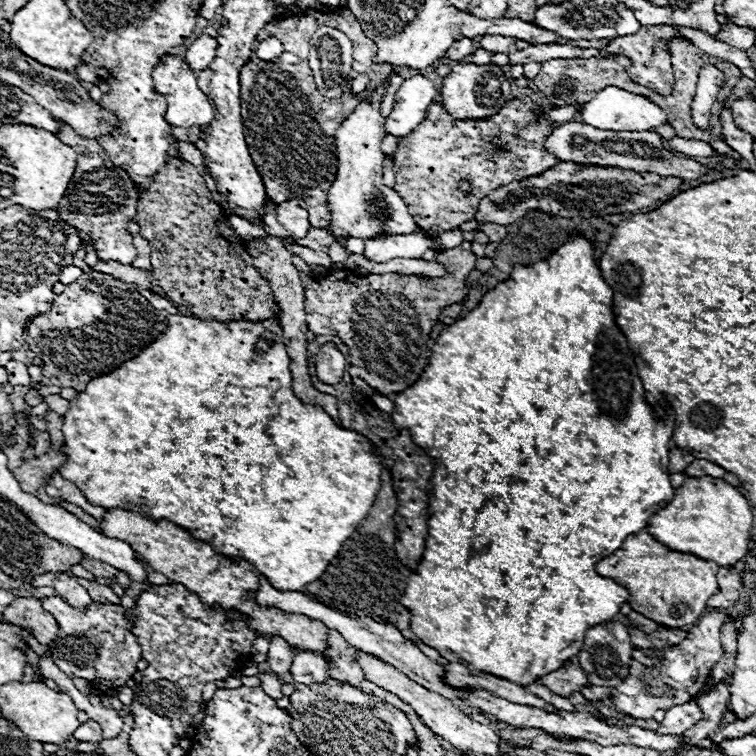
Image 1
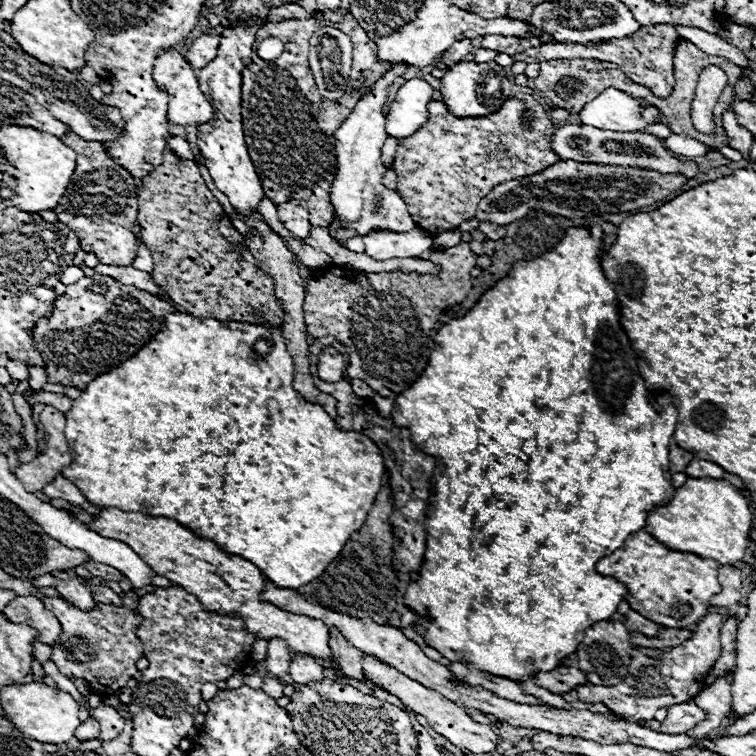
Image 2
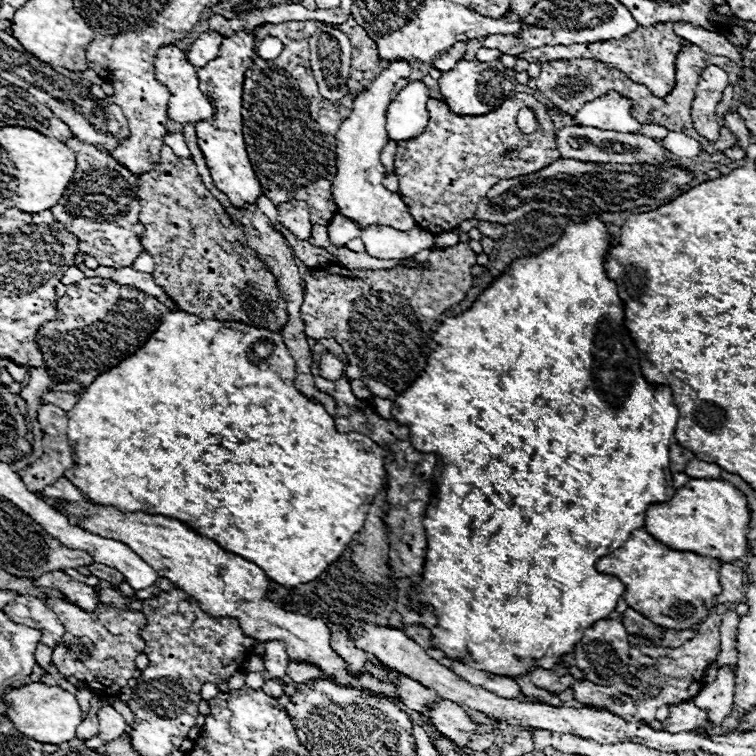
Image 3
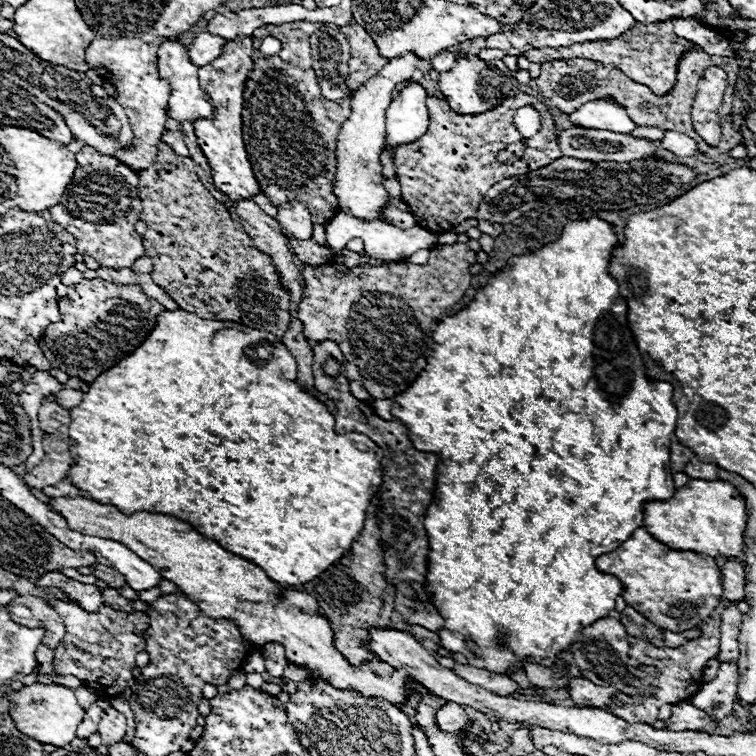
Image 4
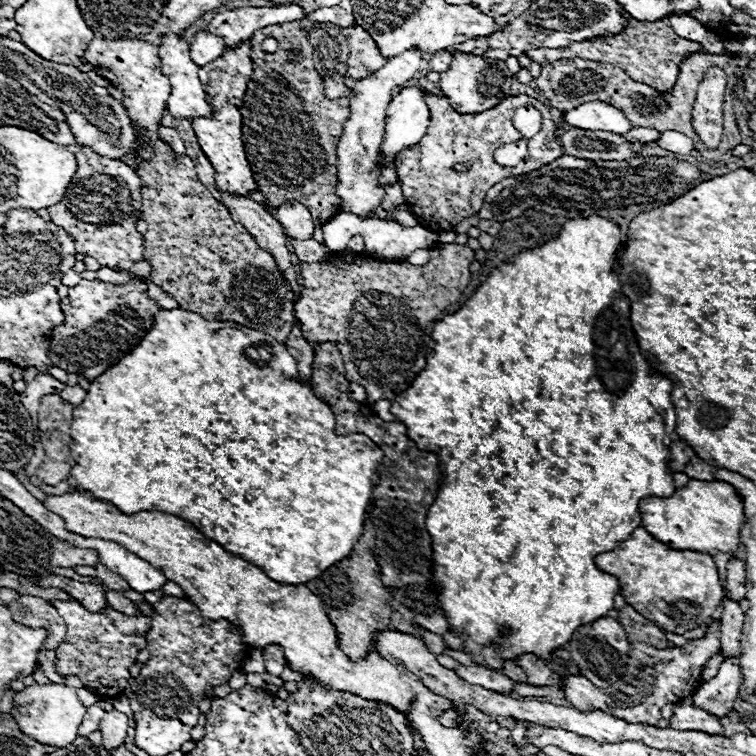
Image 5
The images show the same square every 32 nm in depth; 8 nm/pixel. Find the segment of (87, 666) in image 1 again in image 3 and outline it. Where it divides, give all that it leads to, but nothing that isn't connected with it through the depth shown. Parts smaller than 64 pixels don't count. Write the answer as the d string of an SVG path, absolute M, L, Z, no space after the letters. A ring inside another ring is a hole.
M46 598L44 604L58 614L64 626L64 638L52 652L52 662L64 676L74 676L84 680L88 688L98 694L116 694L136 672L136 656L144 652L144 640L140 638L140 628L146 624L142 612L120 610L114 606L100 604L94 612L86 612L72 602Z

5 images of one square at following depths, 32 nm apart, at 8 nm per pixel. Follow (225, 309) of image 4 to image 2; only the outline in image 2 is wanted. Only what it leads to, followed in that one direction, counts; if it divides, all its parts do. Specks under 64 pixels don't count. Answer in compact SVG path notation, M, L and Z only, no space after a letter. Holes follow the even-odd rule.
M166 150L164 162L138 188L138 198L140 238L152 252L152 278L172 304L186 308L202 320L270 322L282 326L284 310L274 296L272 278L254 264L254 256L246 248L246 238L234 230L194 162Z

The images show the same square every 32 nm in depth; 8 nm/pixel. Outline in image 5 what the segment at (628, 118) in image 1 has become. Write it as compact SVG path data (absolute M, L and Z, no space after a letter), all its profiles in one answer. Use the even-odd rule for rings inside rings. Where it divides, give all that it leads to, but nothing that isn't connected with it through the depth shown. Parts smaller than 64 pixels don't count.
M586 102L572 112L564 112L564 118L570 126L582 130L608 130L614 134L626 134L632 130L624 112L608 102Z

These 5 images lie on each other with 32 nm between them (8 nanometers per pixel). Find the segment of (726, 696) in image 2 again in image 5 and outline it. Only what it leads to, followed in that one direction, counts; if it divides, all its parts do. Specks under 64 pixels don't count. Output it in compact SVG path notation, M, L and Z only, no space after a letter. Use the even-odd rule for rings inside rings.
M740 658L724 660L718 674L694 692L694 706L708 710L708 714L716 714L716 718L724 718L732 710L734 700L738 698L740 680Z

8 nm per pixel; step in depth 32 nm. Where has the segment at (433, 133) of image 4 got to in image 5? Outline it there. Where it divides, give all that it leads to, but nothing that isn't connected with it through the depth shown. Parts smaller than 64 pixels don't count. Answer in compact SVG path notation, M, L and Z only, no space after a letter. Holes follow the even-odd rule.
M426 94L426 102L432 114L432 126L416 146L400 150L394 164L406 204L416 214L418 222L432 232L446 232L460 224L464 218L474 216L486 198L486 190L496 182L510 176L528 174L562 156L550 110L532 96L508 96L492 110L480 114L458 114L456 110L452 110L446 96L440 98L434 94ZM528 104L540 110L542 128L534 138L528 140L528 154L518 166L500 166L494 160L494 150L502 148L508 142L522 140L522 134L512 124L512 114L516 108Z

